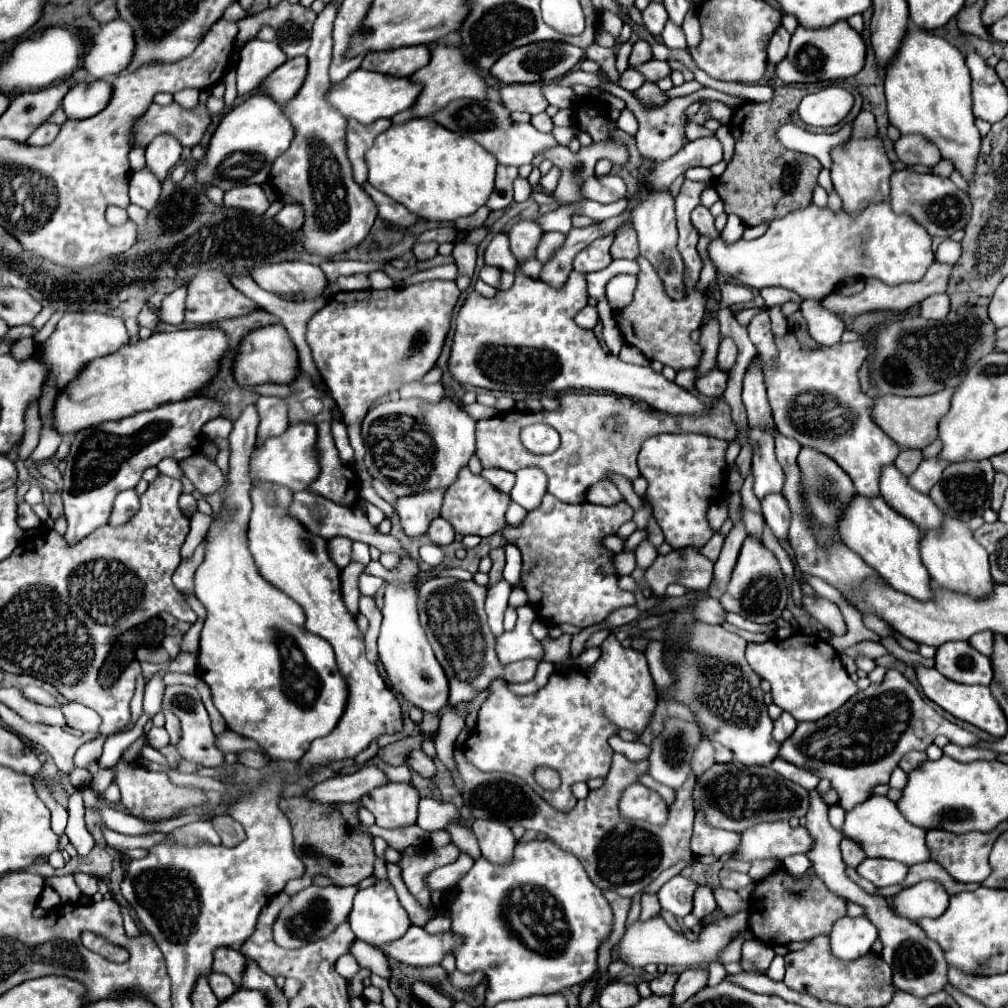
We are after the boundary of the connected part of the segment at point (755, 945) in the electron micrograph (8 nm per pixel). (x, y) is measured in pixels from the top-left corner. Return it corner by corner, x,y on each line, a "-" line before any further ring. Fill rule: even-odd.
752,938
752,940
746,940
744,946
742,946
740,964
742,964
742,968
746,972
750,972
752,968
758,968
758,970
766,972
770,962
772,962
772,958
774,958
774,950
770,946
766,946
766,944
762,944
760,940

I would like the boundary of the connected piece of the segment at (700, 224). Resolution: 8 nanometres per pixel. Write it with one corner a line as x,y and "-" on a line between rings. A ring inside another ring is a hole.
702,206
694,208
694,212
692,212
692,224
694,224
694,228
698,230
700,236
708,236
710,240
720,236
720,232
714,228
714,216
710,214
708,208
702,208

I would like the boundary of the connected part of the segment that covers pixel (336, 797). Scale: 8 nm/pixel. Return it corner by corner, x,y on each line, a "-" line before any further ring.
364,766
356,774
330,778
330,780
314,786
306,794
314,800
330,802
330,804
334,804
334,802
358,802
366,792
370,792
382,784
388,784
386,774
380,768

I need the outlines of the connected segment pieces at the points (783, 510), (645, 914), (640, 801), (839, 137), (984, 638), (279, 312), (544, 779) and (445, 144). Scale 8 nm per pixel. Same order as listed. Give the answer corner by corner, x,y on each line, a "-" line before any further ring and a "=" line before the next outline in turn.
770,494
762,500
762,514
766,518
766,524
770,526
774,538
778,542
788,540
788,528
790,528
790,506
786,504
786,498
782,494
=
643,894
641,897
641,914
640,920
647,920
651,918
654,913
659,913
660,904
657,894
=
630,784
626,790
622,790
620,812
626,818
638,818
662,826
668,816
668,806
658,792
642,784
=
788,122
788,124
782,124
776,128
776,140
782,146
786,146
788,150
796,150
796,152
814,156
823,168
830,170
832,166
830,150
850,138
852,124
852,122
845,124
838,132
826,137
823,134
808,132
802,126
=
984,630
984,632
974,634
968,642
970,642
970,646
976,648
980,654
984,654
984,656
990,656
990,654
992,654
992,632
990,632
990,630
=
246,274
244,276
230,276
232,284
242,292
246,294
250,300
254,300
258,306
262,306
264,310
268,310
270,314
278,316
282,326
288,330
290,338
294,340
296,348
298,348
298,354
300,354
300,368
304,372
310,374
310,378
314,380
314,384
322,386
326,392
328,388
322,384
320,380
320,374
312,362
312,356
310,356
310,348
304,340
304,332
306,332
306,324
308,320
312,318
312,314
320,308
324,308
326,300
328,298
316,298
312,302
290,302
290,300
284,300
284,298
278,298
276,294
270,294
266,290
262,290
252,278
248,278
=
538,768
536,770
536,780
546,790
556,790
558,788
558,772
554,772
550,768
=
428,118
390,126
366,152
368,182
426,220
450,222
474,214
494,190
496,160
480,144

